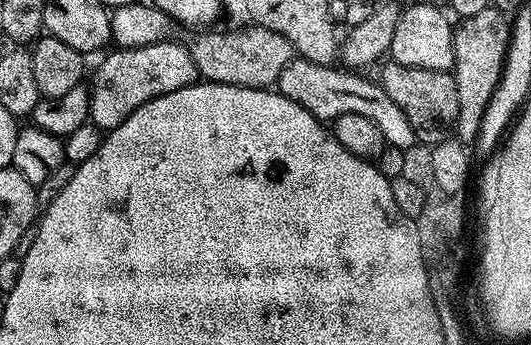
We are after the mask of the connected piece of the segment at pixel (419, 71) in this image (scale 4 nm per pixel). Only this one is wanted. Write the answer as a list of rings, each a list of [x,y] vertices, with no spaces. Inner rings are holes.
[[[387,60],[382,69],[380,84],[388,91],[388,99],[404,111],[408,123],[412,123],[415,142],[431,147],[451,136],[458,124],[460,99],[456,99],[456,79],[450,71],[428,71],[424,67],[404,67],[394,60]]]

